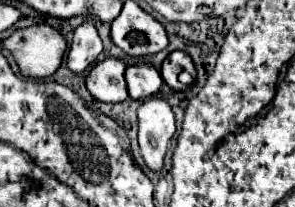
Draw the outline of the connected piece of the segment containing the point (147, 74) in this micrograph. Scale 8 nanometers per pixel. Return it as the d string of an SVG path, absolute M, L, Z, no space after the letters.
M148 63L130 65L126 69L126 83L132 99L148 99L158 93L162 85L162 75L156 67Z

